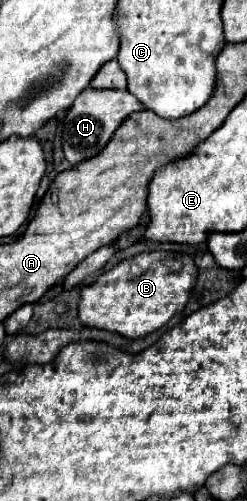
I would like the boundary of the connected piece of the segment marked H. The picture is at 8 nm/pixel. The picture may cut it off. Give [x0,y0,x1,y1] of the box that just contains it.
[63,88,143,164]

